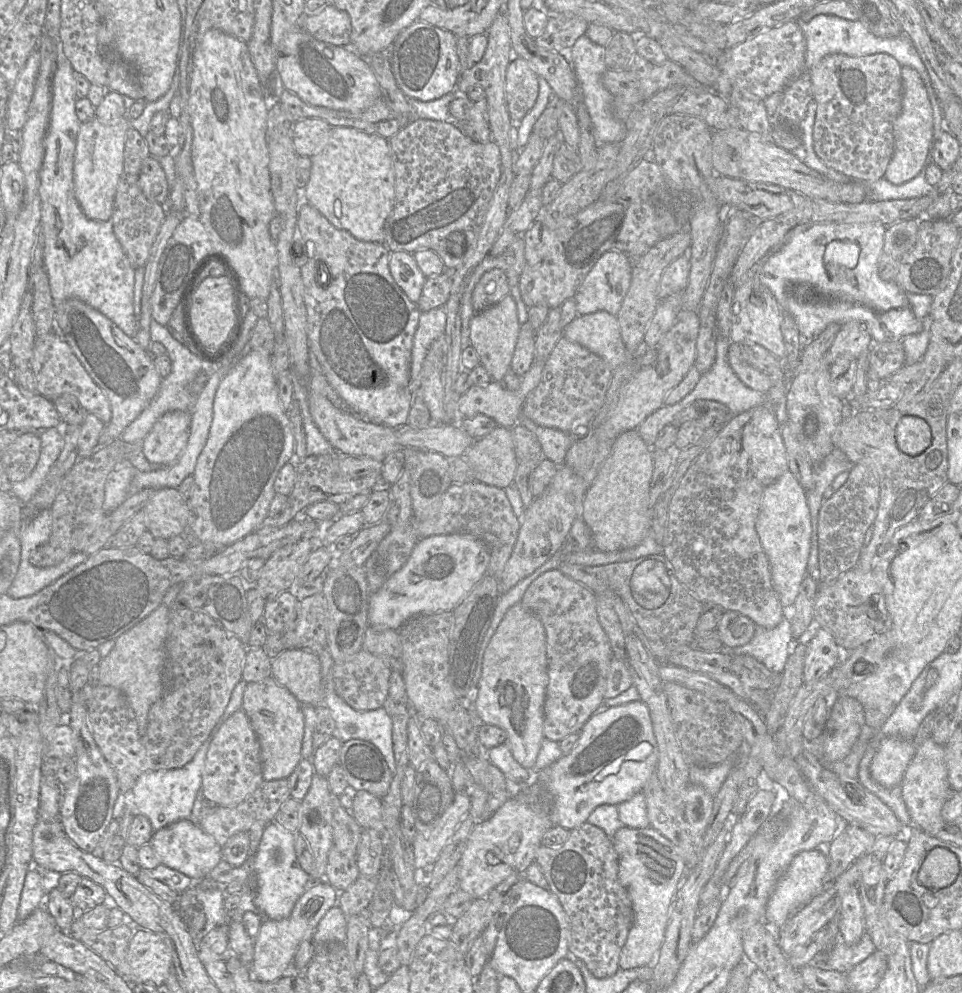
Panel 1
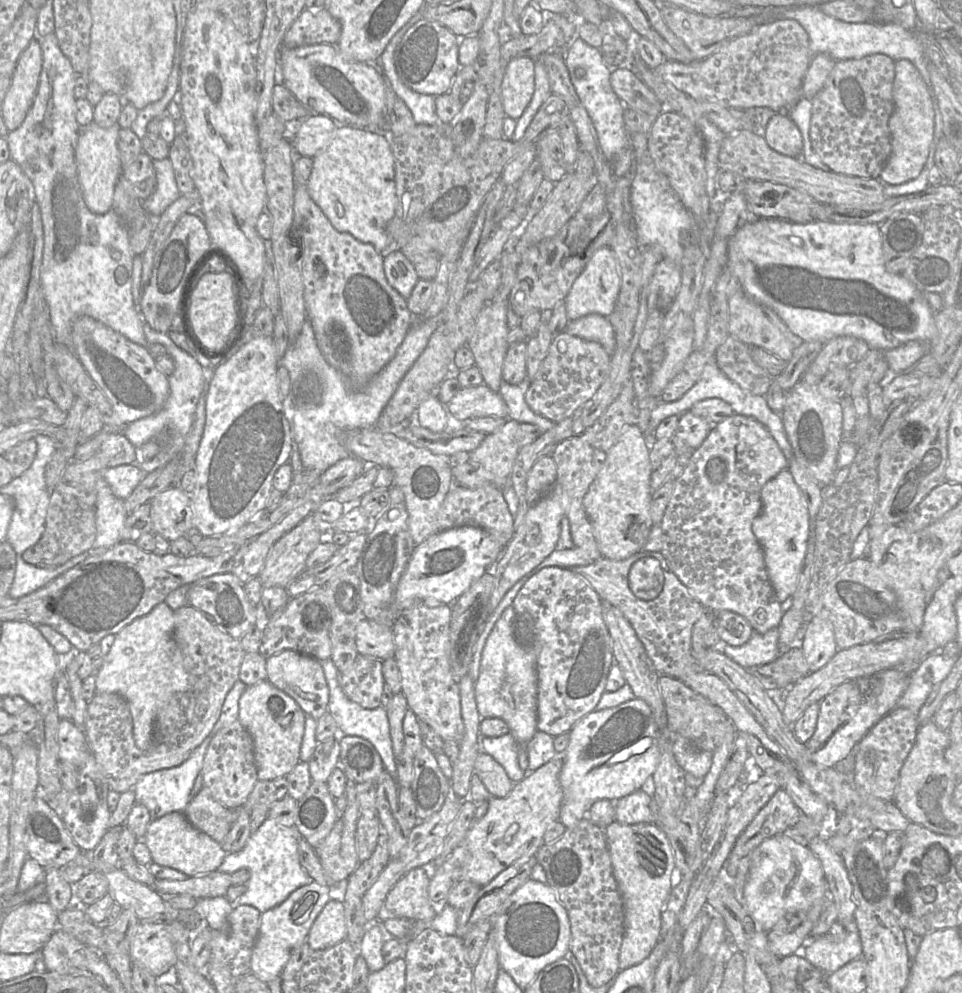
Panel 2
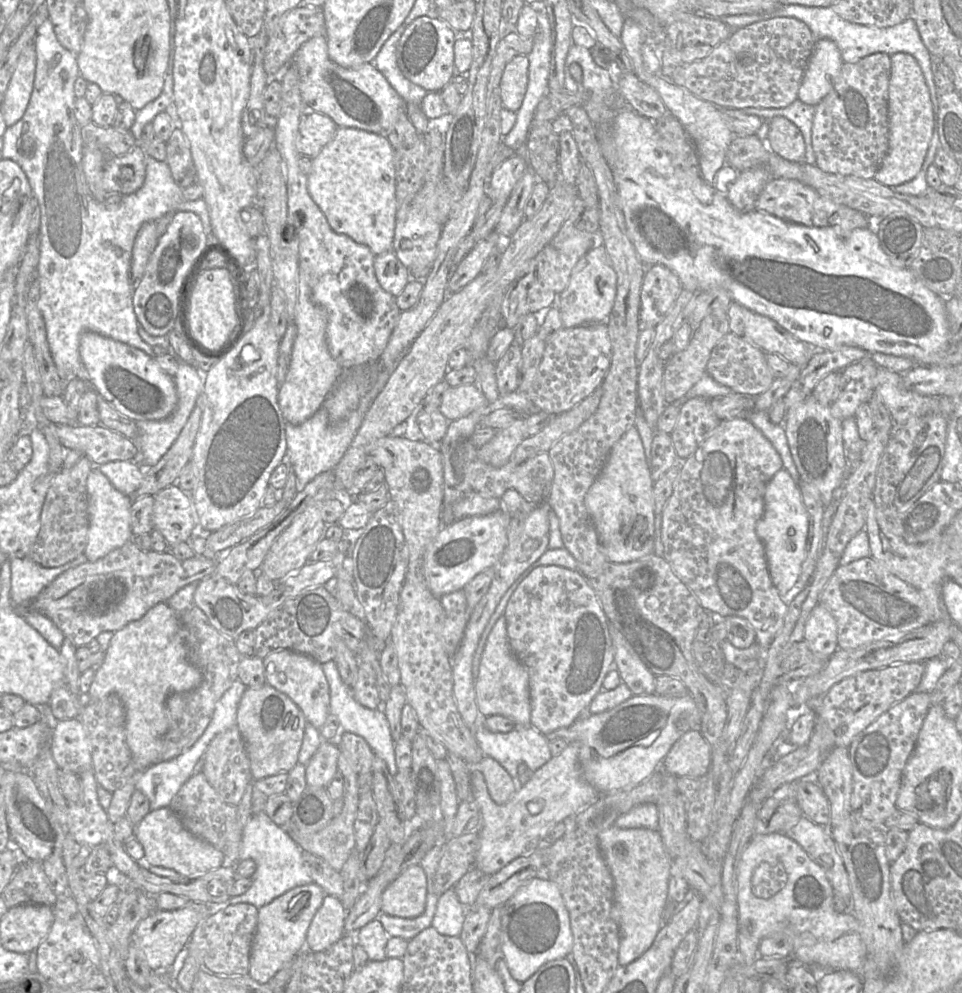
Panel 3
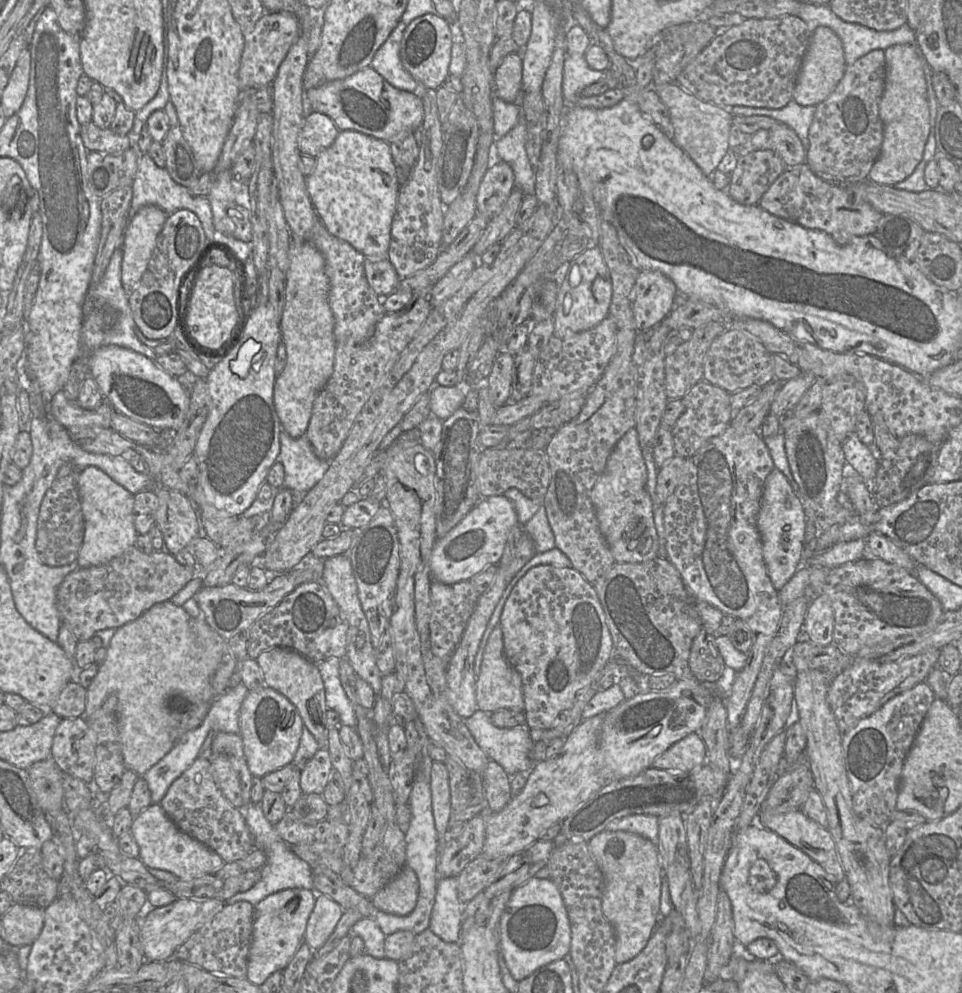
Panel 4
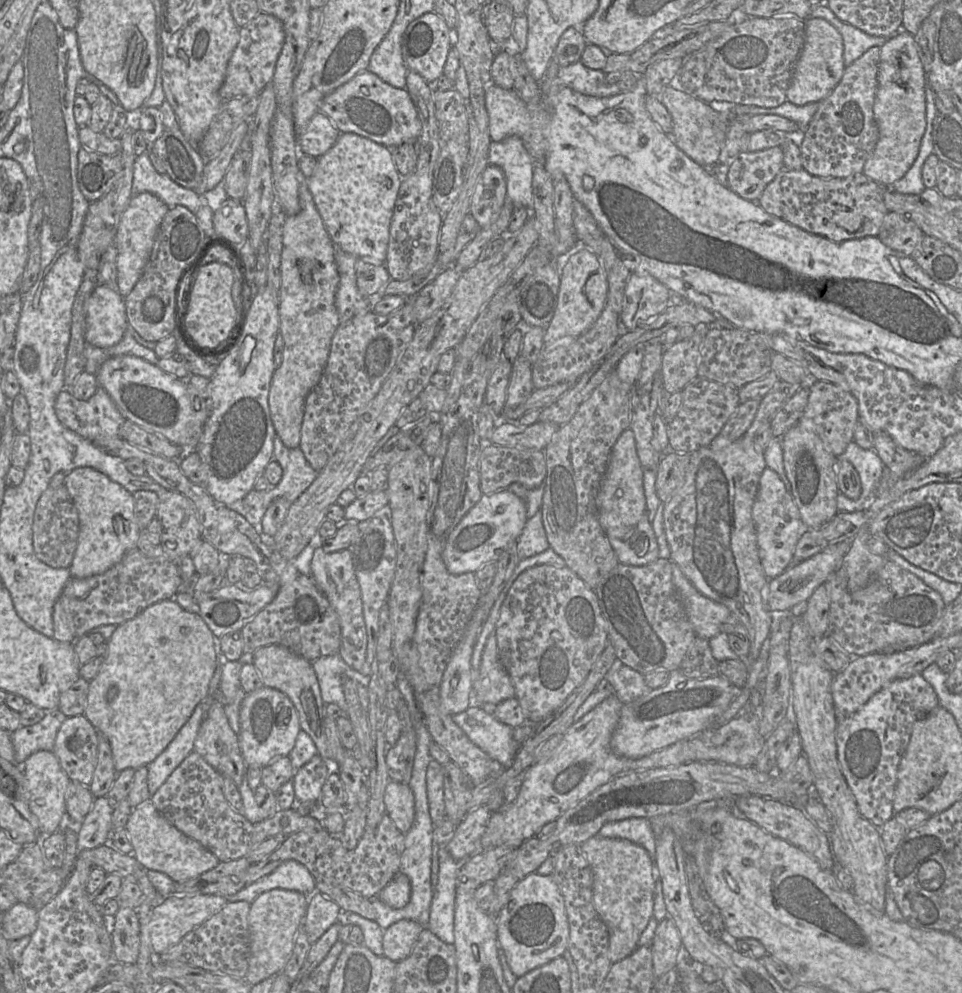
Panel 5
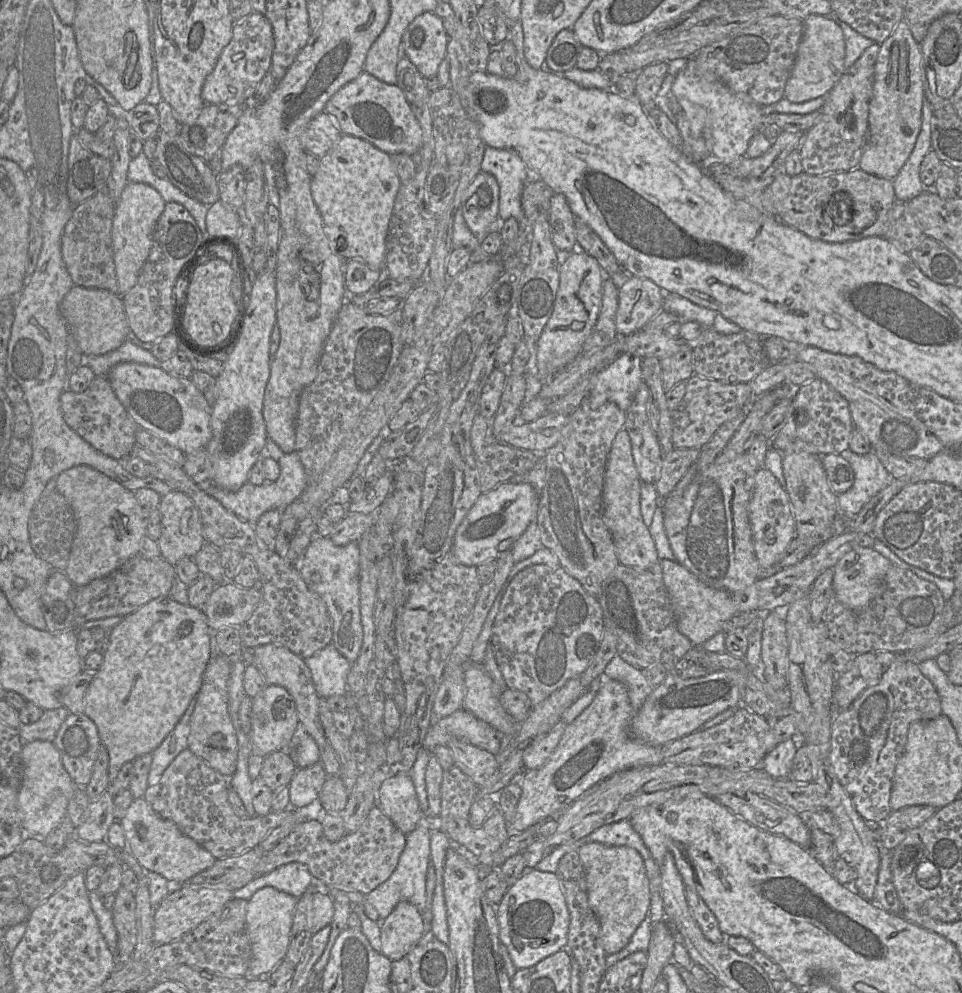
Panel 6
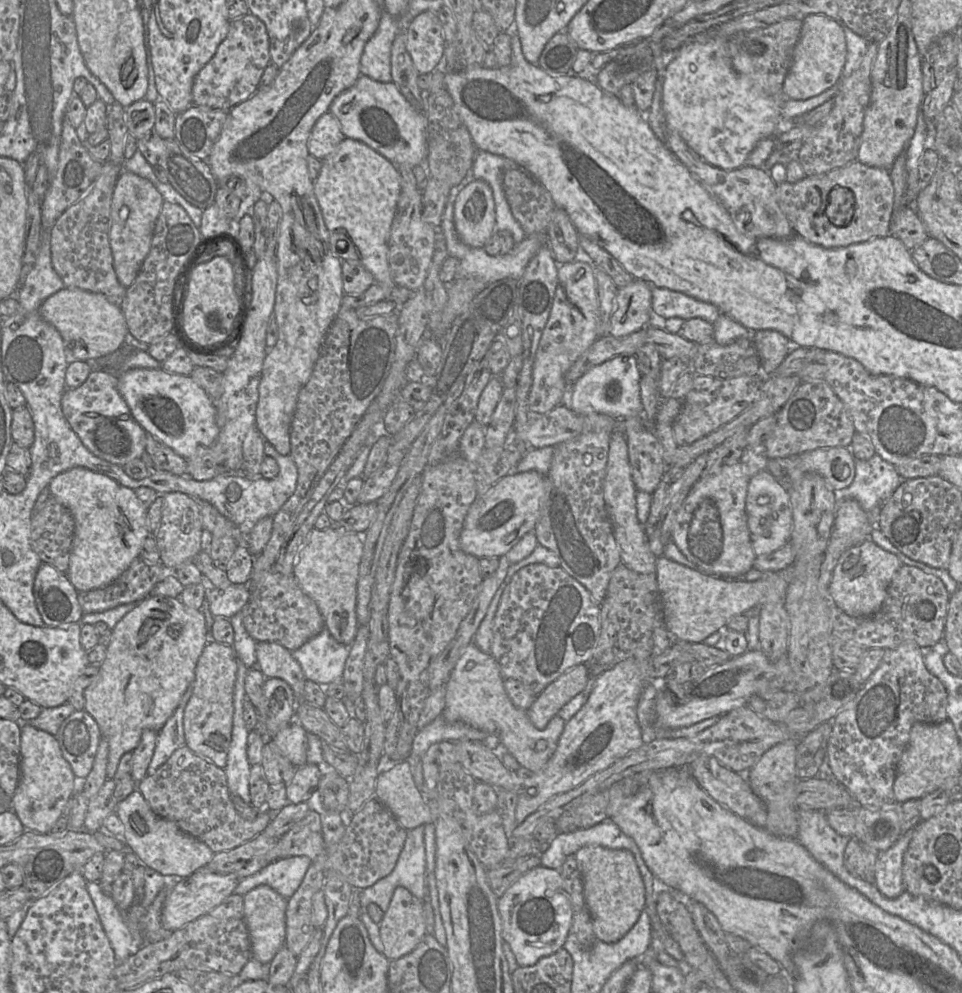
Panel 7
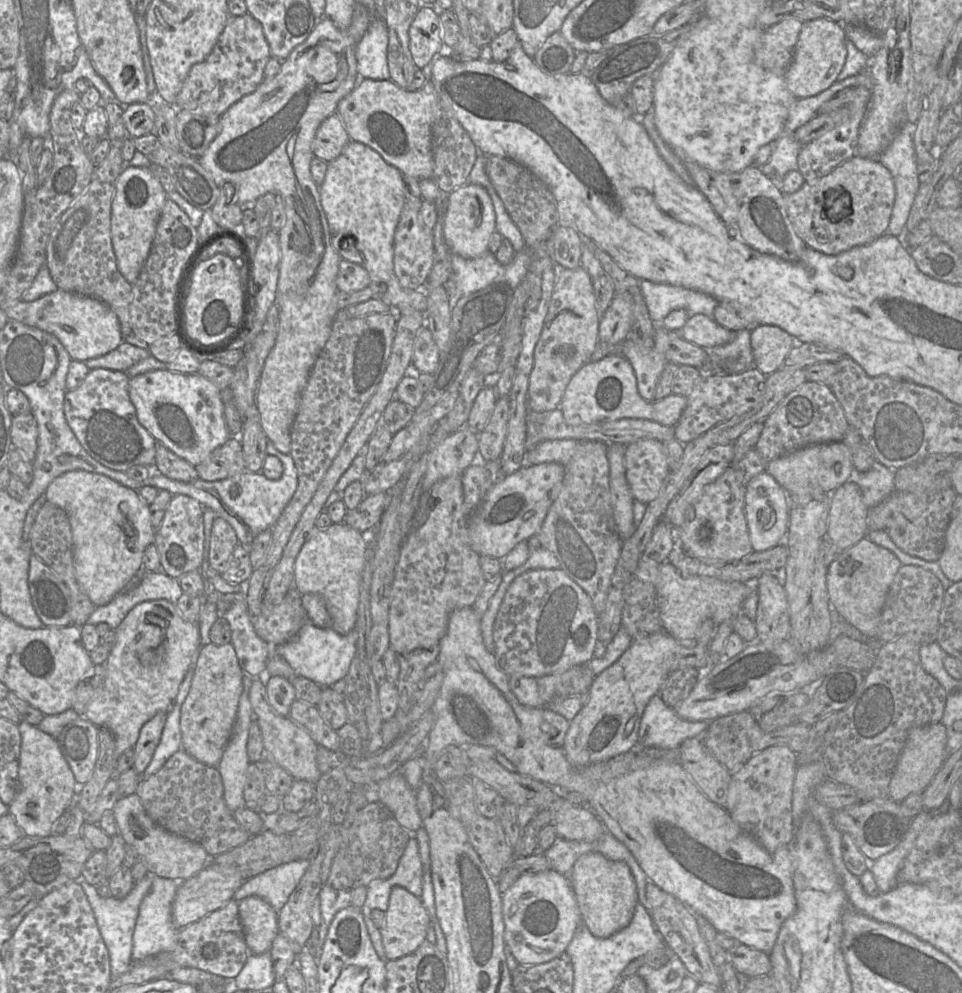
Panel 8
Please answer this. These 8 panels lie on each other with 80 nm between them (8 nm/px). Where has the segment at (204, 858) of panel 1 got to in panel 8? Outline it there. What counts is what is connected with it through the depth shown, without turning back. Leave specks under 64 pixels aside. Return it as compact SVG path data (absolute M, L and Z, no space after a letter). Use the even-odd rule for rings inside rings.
M136 793L119 798L112 813L115 817L118 834L122 836L127 845L136 849L139 858L144 861L148 871L152 874L173 879L179 883L212 865L207 864L210 855L200 844L175 835L157 825L147 814Z

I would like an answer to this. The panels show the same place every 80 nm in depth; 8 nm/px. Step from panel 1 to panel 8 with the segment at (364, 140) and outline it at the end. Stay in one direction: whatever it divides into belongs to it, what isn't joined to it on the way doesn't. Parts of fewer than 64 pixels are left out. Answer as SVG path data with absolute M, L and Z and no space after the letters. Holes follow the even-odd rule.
M349 141L341 154L328 163L319 194L333 249L341 259L365 268L374 298L389 304L397 313L426 312L426 293L403 288L394 273L394 234L405 203L401 172L367 145Z

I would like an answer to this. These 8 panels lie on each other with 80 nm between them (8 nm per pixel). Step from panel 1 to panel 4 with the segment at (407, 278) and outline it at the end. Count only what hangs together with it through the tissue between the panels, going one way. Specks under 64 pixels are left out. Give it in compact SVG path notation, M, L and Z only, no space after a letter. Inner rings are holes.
M387 258L366 259L364 271L370 287L380 297L386 297L398 289L400 278Z

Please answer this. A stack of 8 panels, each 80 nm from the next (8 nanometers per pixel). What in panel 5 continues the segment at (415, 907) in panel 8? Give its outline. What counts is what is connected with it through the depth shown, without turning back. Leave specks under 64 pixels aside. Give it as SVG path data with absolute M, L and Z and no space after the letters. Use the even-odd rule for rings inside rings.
M402 919L383 932L383 956L399 962L407 958L424 927L412 920Z

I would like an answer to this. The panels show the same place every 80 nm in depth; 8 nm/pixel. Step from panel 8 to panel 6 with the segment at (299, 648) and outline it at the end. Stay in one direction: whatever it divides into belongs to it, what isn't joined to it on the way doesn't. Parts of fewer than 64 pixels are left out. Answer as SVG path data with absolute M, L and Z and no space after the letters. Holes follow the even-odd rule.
M330 643L311 657L304 659L319 697L346 695L347 675L351 663Z

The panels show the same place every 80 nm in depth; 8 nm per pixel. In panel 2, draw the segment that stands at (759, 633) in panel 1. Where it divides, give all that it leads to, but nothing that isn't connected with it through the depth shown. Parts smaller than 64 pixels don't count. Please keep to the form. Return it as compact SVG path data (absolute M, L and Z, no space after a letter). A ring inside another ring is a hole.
M776 627L765 634L754 631L749 641L740 647L722 644L720 650L734 662L747 669L775 661L781 654L778 640L779 630Z

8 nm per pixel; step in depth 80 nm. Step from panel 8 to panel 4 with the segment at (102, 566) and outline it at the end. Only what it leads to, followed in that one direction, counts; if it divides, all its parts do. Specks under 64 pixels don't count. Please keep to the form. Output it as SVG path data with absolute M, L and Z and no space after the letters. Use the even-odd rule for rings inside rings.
M95 466L82 469L77 475L77 488L84 517L84 537L79 549L79 568L100 566L135 546L134 496Z

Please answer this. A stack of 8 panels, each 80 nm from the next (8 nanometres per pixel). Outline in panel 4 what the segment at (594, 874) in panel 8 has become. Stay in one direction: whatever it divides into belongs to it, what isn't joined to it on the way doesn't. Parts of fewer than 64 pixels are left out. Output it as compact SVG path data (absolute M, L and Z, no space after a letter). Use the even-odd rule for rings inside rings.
M604 830L592 837L588 849L603 874L602 912L615 930L615 962L622 964L637 956L652 936L658 921L661 896L662 866L657 845L650 840L631 832Z

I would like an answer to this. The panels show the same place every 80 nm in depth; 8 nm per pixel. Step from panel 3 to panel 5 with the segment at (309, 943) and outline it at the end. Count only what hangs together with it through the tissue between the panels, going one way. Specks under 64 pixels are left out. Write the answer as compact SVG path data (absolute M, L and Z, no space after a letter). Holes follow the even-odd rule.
M316 891L309 896L303 928L310 944L315 943L334 923L342 917L342 910L331 899Z

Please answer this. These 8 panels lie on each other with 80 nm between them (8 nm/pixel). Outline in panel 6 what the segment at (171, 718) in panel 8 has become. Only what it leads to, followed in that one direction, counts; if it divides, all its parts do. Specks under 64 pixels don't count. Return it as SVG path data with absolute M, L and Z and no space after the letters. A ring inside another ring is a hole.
M194 697L187 710L178 721L174 729L166 736L162 743L152 752L148 785L157 784L166 768L183 750L188 748L188 736L190 732L190 718L195 709L196 697Z

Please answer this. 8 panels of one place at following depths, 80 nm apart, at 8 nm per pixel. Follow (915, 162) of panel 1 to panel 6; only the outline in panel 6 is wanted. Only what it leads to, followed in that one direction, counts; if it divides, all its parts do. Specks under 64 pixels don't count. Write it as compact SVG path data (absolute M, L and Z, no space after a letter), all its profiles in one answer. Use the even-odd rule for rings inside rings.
M902 19L891 35L880 44L872 98L868 113L868 140L859 168L879 178L893 180L914 149L922 124L924 101L924 60L919 43Z

